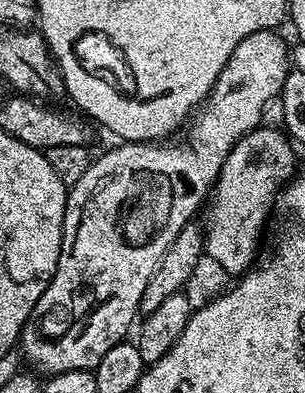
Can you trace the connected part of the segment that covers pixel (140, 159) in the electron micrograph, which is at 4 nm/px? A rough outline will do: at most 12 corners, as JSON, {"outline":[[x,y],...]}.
{"outline":[[233,49],[191,147],[123,141],[69,187],[18,341],[44,376],[128,338],[173,237],[289,70]]}

